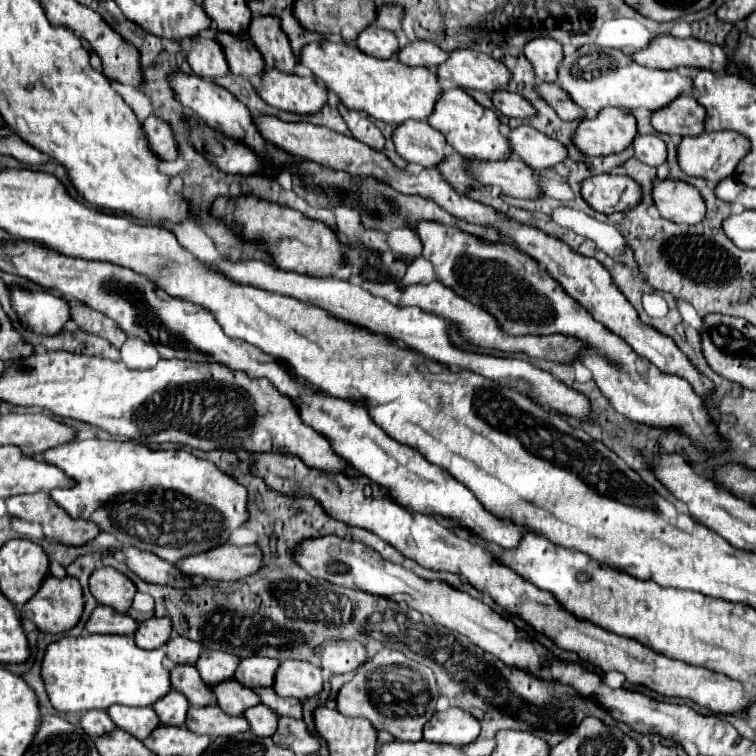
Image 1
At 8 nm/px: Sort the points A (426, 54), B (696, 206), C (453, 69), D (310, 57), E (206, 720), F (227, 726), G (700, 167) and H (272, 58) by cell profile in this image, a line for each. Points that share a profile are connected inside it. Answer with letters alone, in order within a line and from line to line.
A
B
C
D
E F
G
H

